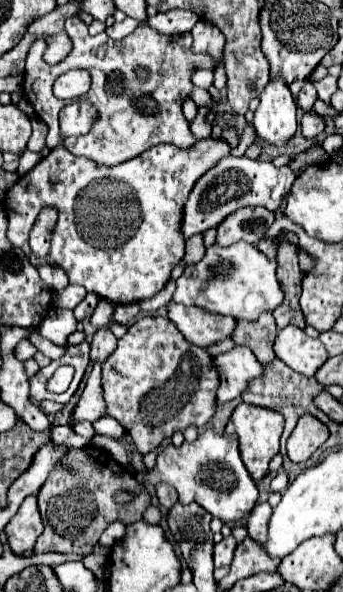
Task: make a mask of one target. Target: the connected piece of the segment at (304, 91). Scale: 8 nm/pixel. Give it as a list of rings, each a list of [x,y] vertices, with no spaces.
[[[306,83],[302,89],[300,89],[300,93],[296,95],[296,103],[304,109],[304,111],[310,111],[312,109],[312,105],[314,105],[314,101],[316,101],[316,89],[314,89],[314,85],[312,83]]]

